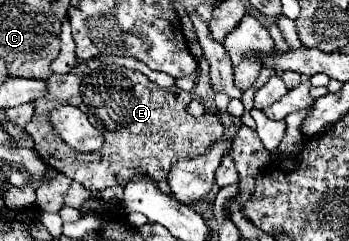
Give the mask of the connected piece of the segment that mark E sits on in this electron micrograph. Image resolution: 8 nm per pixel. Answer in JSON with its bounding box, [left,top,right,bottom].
[25,60,223,192]

